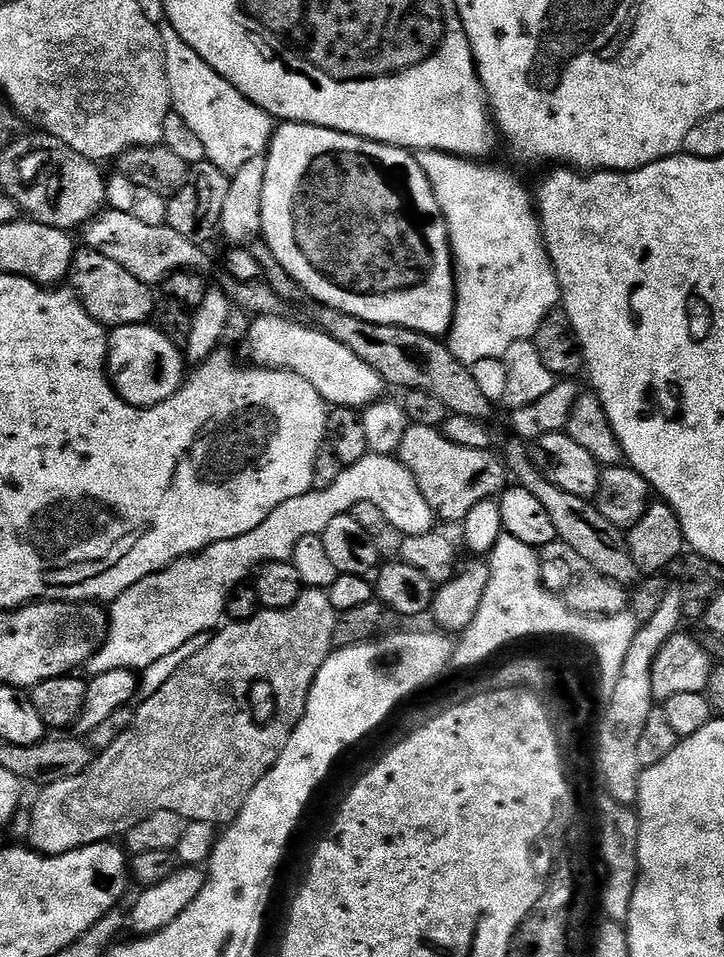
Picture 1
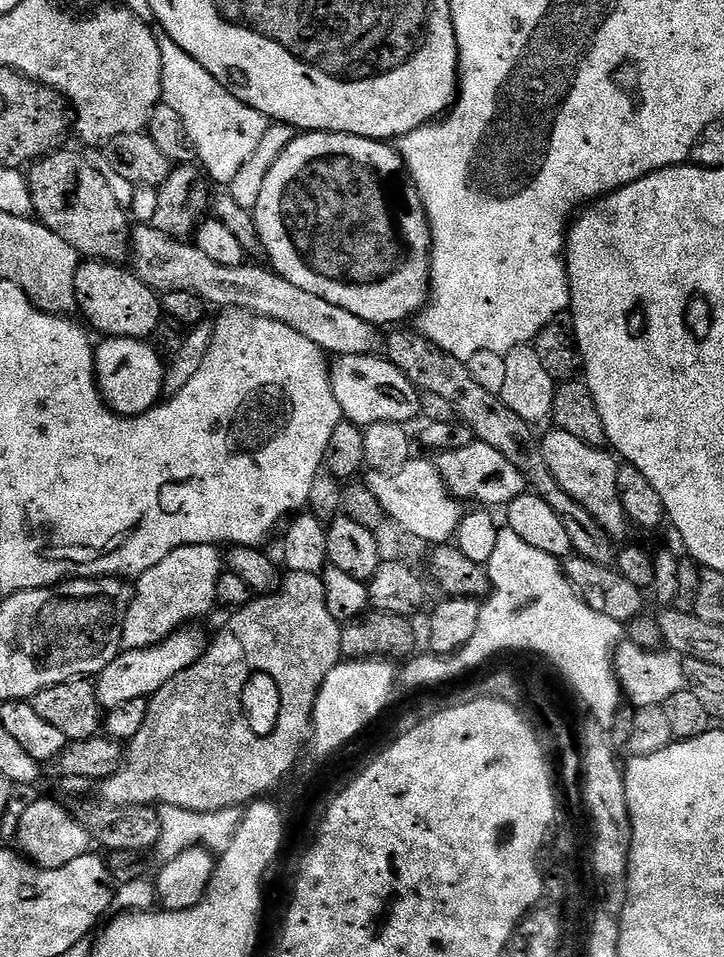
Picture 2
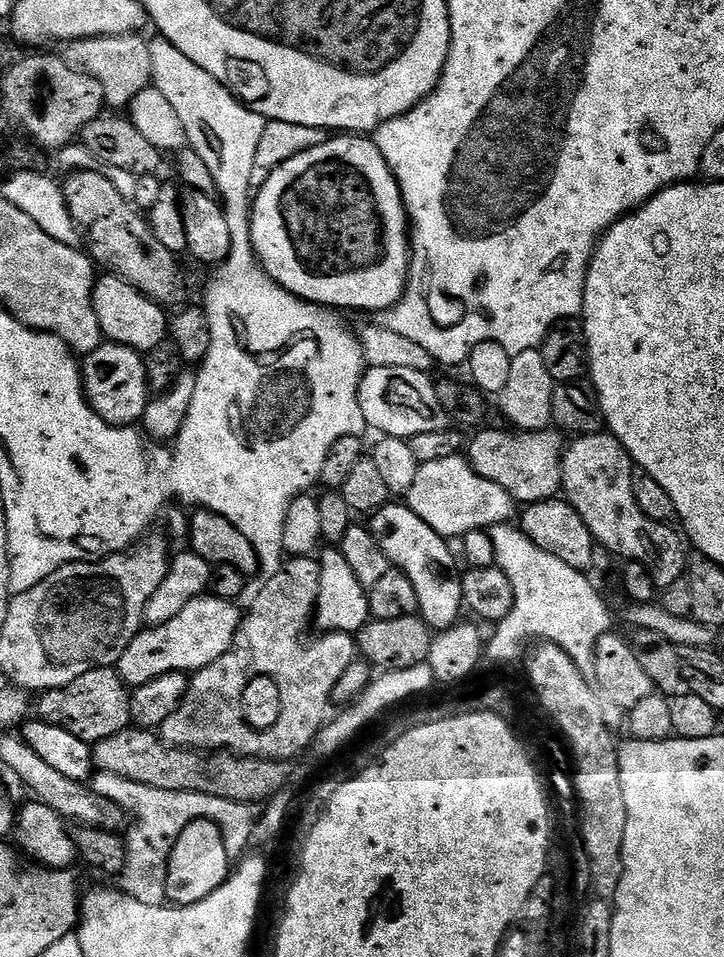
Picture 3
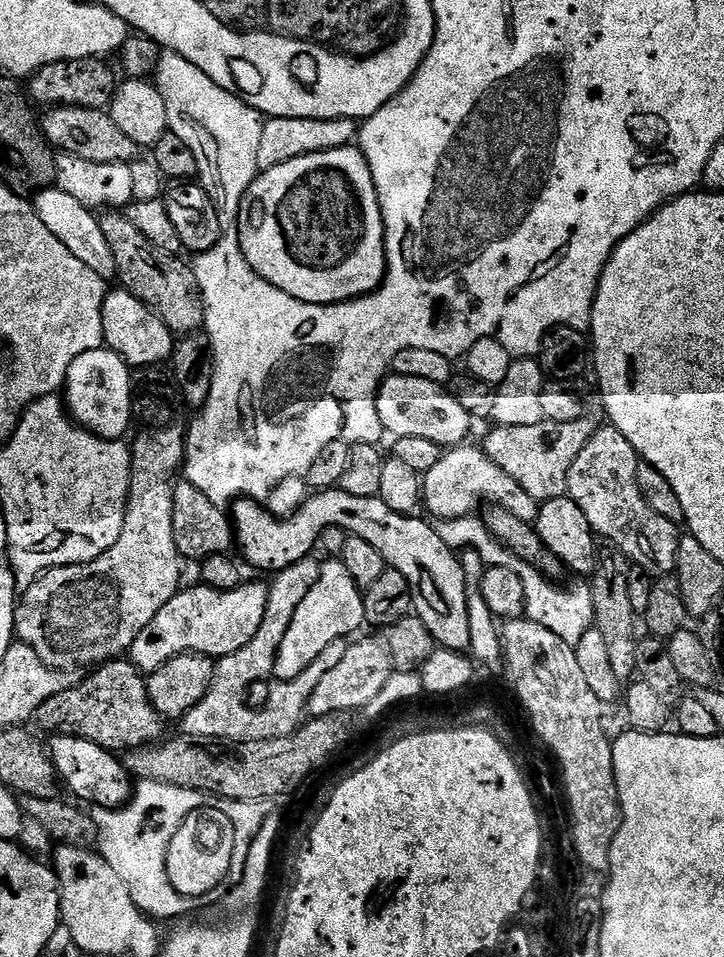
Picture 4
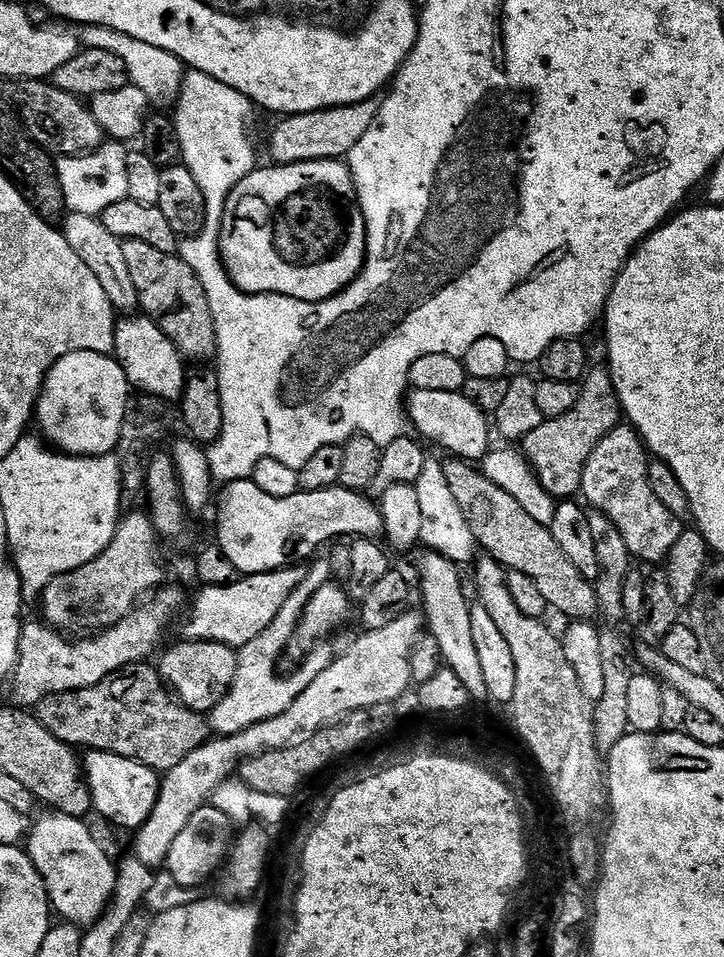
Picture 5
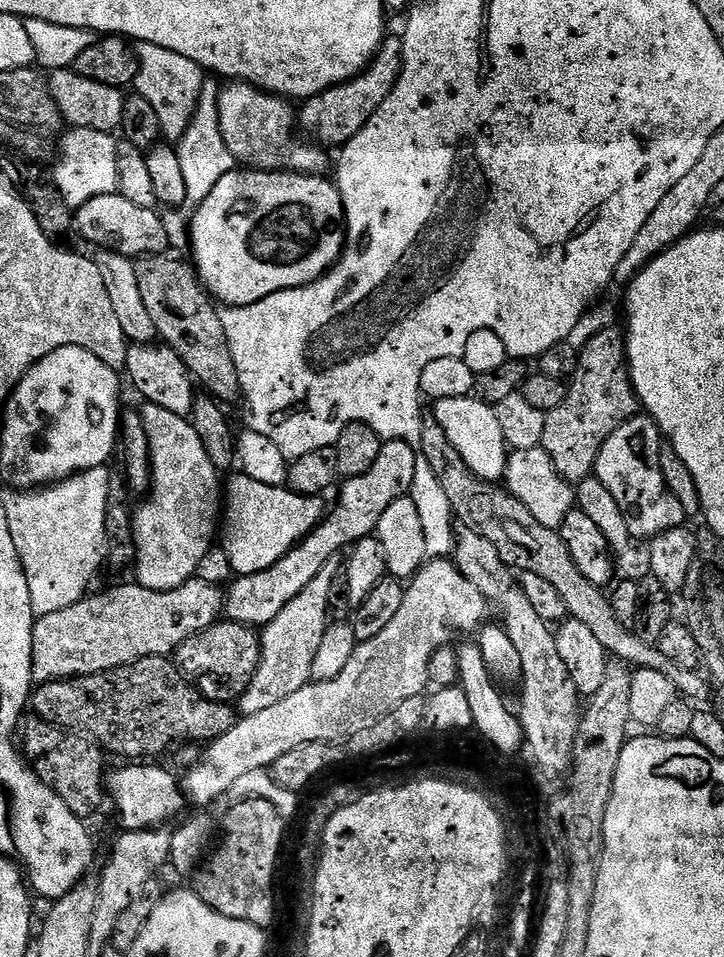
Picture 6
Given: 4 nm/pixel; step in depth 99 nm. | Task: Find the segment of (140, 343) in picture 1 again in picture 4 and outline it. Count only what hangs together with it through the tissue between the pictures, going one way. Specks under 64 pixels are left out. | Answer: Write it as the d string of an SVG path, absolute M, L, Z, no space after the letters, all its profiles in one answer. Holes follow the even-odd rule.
M107 346L74 358L66 381L66 407L77 425L104 440L124 440L132 416L134 420L132 373L129 364Z

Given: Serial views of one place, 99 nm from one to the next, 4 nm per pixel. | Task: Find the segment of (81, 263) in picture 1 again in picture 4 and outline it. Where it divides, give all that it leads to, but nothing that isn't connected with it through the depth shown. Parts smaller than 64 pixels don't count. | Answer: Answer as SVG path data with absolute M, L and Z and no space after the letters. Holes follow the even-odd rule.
M123 286L117 287L117 292L109 291L104 297L102 330L105 345L117 352L133 369L155 368L172 359L174 333L164 325L157 312L150 311Z

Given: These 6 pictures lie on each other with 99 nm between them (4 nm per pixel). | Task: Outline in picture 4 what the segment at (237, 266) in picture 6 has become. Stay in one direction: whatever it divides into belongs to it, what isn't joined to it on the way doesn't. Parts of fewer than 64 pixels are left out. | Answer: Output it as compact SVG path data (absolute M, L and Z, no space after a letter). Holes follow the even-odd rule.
M356 146L318 154L306 154L290 162L282 162L282 166L274 166L270 170L260 172L248 191L246 215L239 221L238 231L244 256L255 272L266 282L274 285L278 292L290 294L307 304L343 304L346 300L355 300L357 296L366 296L369 292L376 291L383 284L384 277L388 275L388 255L384 241L384 219L380 209L380 195L376 193L372 171L366 162L364 153Z

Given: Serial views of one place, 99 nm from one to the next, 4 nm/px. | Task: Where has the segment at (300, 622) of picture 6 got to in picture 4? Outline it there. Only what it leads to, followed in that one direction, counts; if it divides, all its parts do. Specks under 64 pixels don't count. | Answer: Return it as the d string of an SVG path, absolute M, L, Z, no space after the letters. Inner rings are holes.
M309 558L275 573L276 581L271 581L268 589L266 618L262 618L262 626L258 626L258 634L254 634L254 638L250 638L250 642L246 642L242 650L229 656L219 657L216 664L216 676L212 679L210 690L202 698L202 702L198 702L198 706L194 706L184 715L183 735L215 736L220 742L242 740L254 742L290 736L300 728L302 724L300 715L302 717L305 715L309 698L314 694L318 682L322 682L322 678L326 678L326 674L334 670L338 662L342 662L348 649L348 640L339 640L326 646L326 650L322 650L317 660L298 678L277 683L275 685L277 688L272 692L272 701L269 702L265 712L255 712L254 709L248 708L248 687L258 683L263 676L266 678L272 676L272 667L278 650L294 622L294 614L298 606L302 606L302 598L306 598L306 594L310 594L310 586L318 582L320 566L319 559Z

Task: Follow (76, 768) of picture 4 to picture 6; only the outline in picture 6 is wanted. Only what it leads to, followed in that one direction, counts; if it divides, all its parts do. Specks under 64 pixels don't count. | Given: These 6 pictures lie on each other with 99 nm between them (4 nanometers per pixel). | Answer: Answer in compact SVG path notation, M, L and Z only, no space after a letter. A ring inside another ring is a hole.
M132 762L129 768L120 768L106 780L106 792L116 803L116 812L120 815L120 828L125 832L156 830L167 820L172 820L186 805L184 789L178 776L159 768L156 762Z

